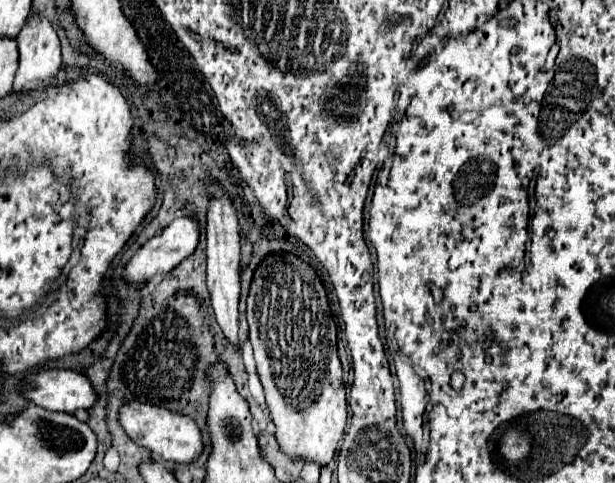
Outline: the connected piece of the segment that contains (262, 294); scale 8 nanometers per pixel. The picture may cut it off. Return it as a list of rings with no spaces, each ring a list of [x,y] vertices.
[[[269,253],[255,269],[247,297],[249,343],[253,347],[257,375],[263,383],[265,397],[275,423],[275,439],[291,457],[311,459],[319,465],[333,463],[335,451],[347,427],[347,401],[337,355],[337,327],[331,317],[329,299],[317,273],[295,253]]]

